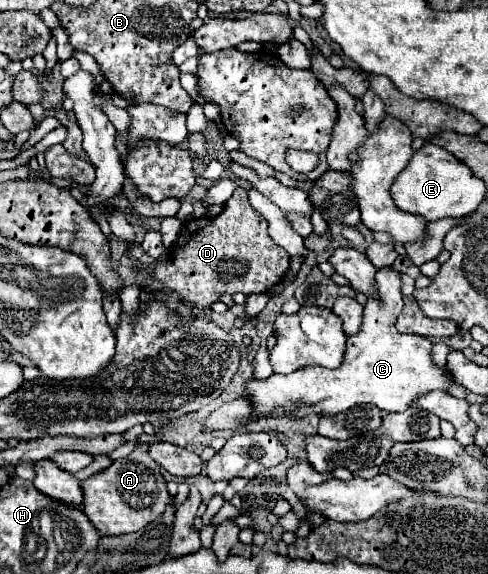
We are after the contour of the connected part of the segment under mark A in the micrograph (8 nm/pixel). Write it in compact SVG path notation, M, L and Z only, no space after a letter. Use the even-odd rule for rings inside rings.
M148 446L144 450L136 448L128 458L112 462L106 470L86 478L82 482L84 492L84 514L94 524L100 536L118 536L142 530L146 524L154 522L166 510L170 494L166 490L166 480L160 472L160 466L150 458ZM150 508L158 508L154 514Z

